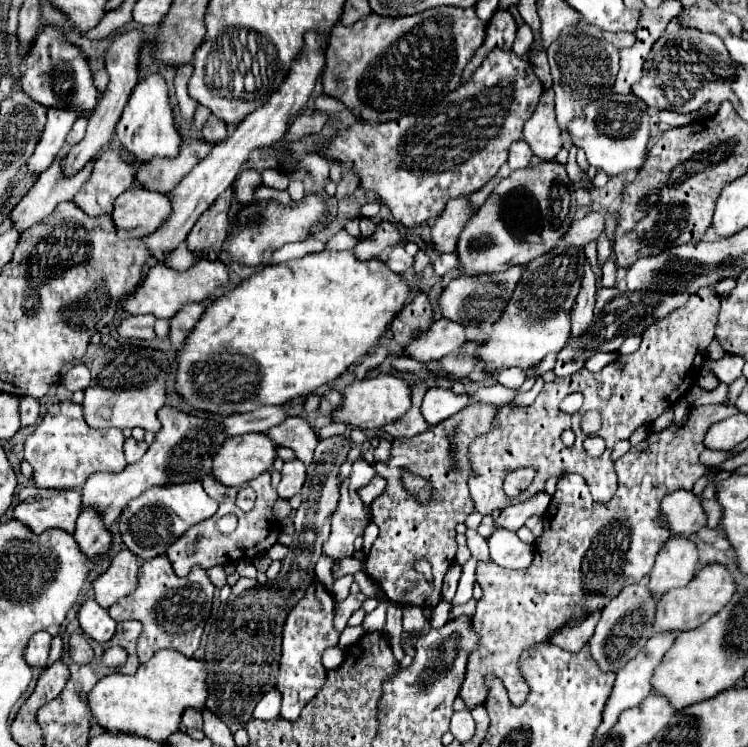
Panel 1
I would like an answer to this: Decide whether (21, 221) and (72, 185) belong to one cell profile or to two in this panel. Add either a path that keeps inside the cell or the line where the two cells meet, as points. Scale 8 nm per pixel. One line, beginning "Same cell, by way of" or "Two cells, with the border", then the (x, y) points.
Same cell, by way of (48, 202)

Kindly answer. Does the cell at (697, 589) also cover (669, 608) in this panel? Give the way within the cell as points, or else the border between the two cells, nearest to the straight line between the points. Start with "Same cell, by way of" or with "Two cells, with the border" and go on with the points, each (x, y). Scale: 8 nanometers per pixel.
Same cell, by way of (682, 601)

